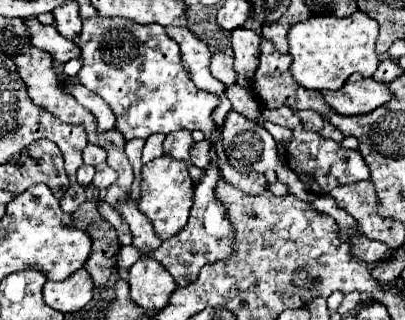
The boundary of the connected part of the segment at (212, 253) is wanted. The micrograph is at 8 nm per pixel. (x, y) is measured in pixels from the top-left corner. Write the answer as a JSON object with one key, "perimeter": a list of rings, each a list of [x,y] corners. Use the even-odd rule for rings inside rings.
{"perimeter":[[[210,141],[210,145],[212,145],[210,147],[210,165],[204,169],[204,177],[194,187],[194,205],[190,209],[186,227],[182,231],[178,231],[176,235],[168,237],[160,245],[160,249],[150,255],[170,271],[170,275],[174,277],[174,281],[180,287],[192,283],[206,263],[224,261],[226,257],[232,257],[232,237],[234,237],[232,221],[228,221],[228,213],[224,213],[224,205],[220,205],[220,199],[214,193],[218,179],[222,179],[222,173],[220,173],[220,167],[216,165],[214,143]]]}

